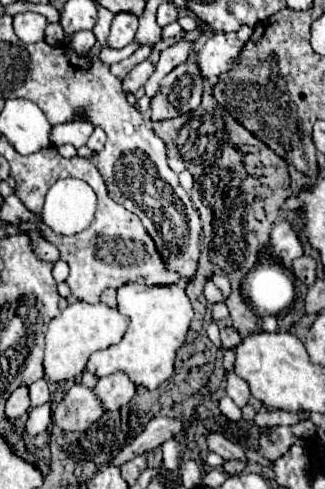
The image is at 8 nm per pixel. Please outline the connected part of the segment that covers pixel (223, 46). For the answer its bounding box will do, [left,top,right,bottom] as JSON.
[196,25,252,79]

